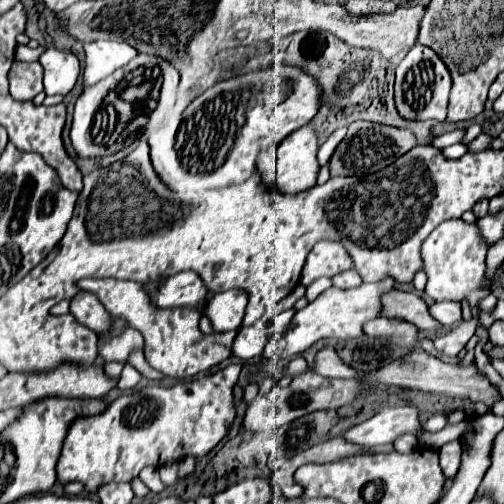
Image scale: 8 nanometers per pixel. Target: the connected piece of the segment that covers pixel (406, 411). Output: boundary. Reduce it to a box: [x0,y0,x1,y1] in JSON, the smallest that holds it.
[343,406,419,448]

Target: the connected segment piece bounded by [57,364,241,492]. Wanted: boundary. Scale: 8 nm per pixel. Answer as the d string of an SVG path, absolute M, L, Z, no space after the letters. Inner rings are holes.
M231 364L217 374L211 374L207 378L187 382L187 384L175 384L171 388L163 386L147 386L141 388L135 394L123 394L111 406L107 412L91 418L77 418L63 444L63 452L57 464L59 482L83 482L83 488L87 492L97 492L103 484L109 482L127 482L139 476L139 472L145 466L161 466L159 460L163 458L181 458L187 456L201 458L207 456L229 432L233 420L235 420L235 404L233 404L233 386L239 378L241 364Z

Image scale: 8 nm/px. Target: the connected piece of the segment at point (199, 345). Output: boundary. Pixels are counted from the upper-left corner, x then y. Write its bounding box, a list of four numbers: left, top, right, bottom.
[79,278,237,378]

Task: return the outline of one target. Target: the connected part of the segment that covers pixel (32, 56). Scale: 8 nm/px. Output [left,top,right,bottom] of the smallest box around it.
[15,45,46,62]

